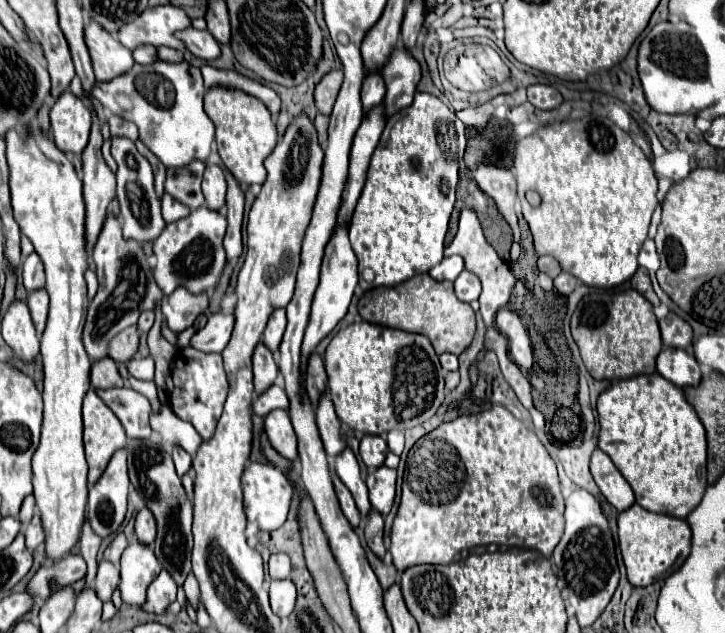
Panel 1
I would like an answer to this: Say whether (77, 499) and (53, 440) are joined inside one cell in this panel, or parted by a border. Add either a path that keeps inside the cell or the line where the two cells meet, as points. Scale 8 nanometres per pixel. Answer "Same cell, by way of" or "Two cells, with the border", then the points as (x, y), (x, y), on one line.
Same cell, by way of (77, 479)

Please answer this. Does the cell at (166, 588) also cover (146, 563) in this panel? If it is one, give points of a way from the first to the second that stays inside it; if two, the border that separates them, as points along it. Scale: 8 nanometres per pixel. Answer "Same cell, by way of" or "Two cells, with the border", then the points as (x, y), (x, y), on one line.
Two cells, with the border (140, 607), (145, 603), (147, 588), (149, 587), (149, 584), (151, 584), (151, 582), (153, 582), (153, 580), (157, 576), (159, 576), (162, 569)

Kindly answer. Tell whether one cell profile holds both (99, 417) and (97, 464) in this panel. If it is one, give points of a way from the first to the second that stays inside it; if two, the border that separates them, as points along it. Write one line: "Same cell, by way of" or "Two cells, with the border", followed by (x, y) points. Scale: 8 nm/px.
Same cell, by way of (95, 454)

